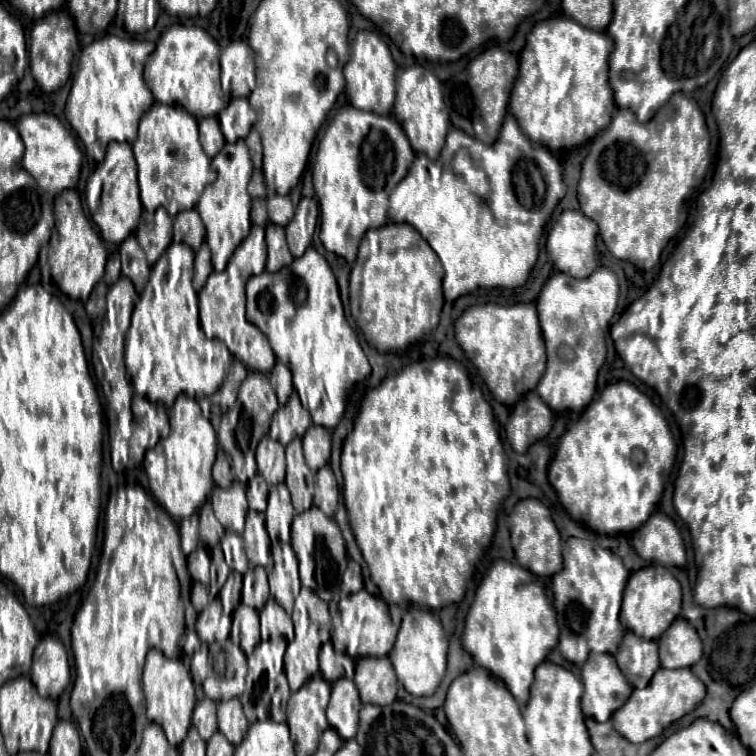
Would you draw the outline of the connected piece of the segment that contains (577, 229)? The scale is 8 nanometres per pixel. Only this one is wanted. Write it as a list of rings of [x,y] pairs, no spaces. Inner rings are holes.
[[[564,210],[558,216],[558,220],[554,222],[552,230],[548,232],[548,240],[546,240],[546,250],[548,250],[548,256],[552,258],[556,270],[570,274],[574,278],[590,276],[598,268],[596,234],[598,234],[598,226],[594,220],[584,216],[580,210]]]

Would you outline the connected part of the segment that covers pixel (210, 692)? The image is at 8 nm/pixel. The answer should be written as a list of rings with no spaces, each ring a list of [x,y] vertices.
[[[208,676],[208,678],[204,680],[202,688],[204,688],[204,694],[206,694],[208,698],[220,700],[220,686],[218,686],[218,678],[216,678],[216,676]]]

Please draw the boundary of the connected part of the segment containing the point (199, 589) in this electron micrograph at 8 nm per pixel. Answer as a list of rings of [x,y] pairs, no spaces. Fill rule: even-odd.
[[[195,582],[191,590],[191,603],[196,610],[202,610],[208,604],[208,588]]]

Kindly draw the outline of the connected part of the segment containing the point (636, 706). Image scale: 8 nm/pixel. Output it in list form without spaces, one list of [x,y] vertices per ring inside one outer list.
[[[660,668],[652,676],[646,688],[634,690],[628,702],[614,712],[612,724],[616,732],[622,734],[626,740],[630,740],[632,744],[640,744],[654,736],[660,736],[666,726],[692,712],[704,700],[704,696],[706,696],[706,688],[704,684],[700,684],[700,678],[696,678],[690,668],[678,668],[678,670]]]

